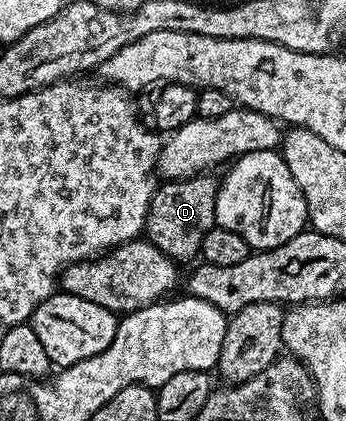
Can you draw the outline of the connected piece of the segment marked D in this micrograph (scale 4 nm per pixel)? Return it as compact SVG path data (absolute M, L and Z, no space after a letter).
M200 174L184 180L167 180L158 185L149 206L145 236L170 260L194 261L199 256L201 242L205 242L205 234L209 234L209 230L216 227L215 207L220 181L213 177L211 174Z

